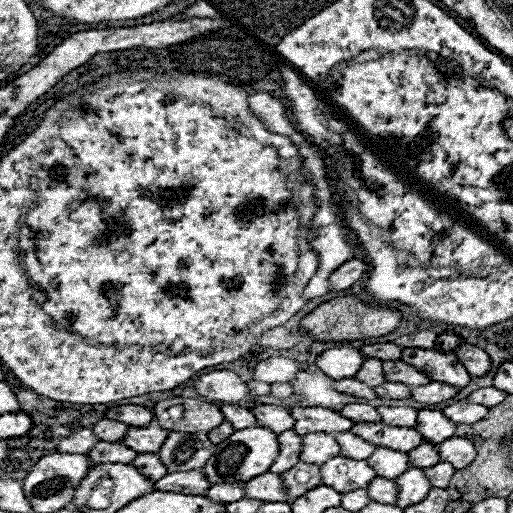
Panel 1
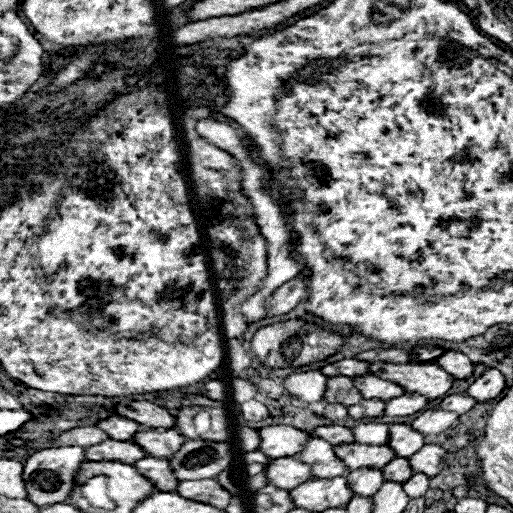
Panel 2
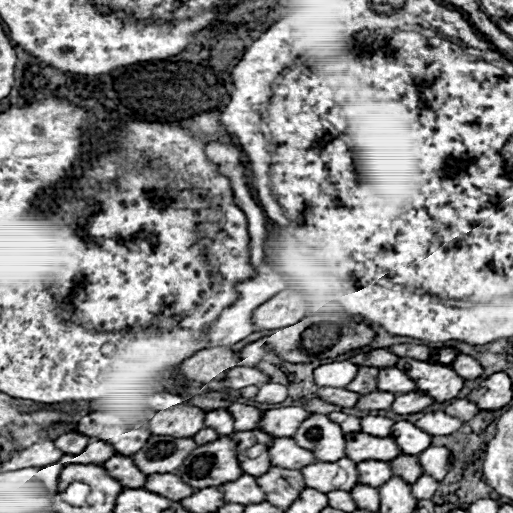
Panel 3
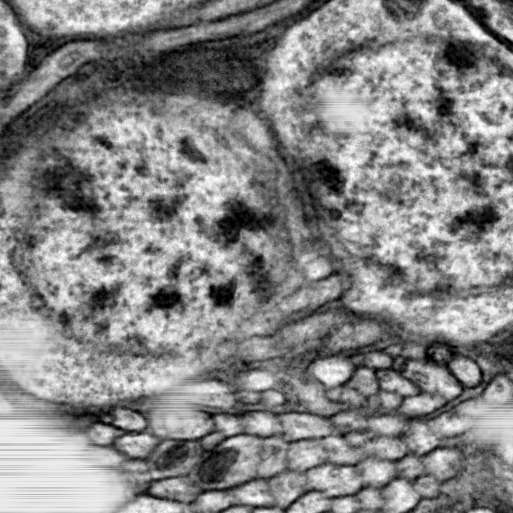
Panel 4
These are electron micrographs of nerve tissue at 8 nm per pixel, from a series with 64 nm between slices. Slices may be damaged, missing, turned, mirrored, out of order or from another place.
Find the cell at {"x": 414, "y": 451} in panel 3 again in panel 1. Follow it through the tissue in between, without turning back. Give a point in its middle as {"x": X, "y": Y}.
{"x": 434, "y": 426}

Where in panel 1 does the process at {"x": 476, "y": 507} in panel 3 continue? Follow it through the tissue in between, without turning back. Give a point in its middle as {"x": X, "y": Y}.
{"x": 492, "y": 512}

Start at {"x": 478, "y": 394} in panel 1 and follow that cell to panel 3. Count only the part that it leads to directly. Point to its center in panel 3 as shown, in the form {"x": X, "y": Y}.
{"x": 465, "y": 410}

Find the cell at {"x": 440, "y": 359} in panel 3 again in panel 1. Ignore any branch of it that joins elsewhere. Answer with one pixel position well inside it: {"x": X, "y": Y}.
{"x": 445, "y": 341}

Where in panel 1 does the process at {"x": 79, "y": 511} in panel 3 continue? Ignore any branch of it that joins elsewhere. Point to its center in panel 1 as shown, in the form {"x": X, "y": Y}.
{"x": 129, "y": 485}

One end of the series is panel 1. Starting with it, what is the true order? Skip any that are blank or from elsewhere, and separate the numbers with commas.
1, 4, 2, 3

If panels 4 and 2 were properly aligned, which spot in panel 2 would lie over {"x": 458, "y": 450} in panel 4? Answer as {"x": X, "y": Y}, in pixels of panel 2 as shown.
{"x": 451, "y": 442}

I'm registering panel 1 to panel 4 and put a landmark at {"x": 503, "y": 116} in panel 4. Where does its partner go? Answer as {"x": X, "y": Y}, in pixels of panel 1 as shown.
{"x": 488, "y": 132}

